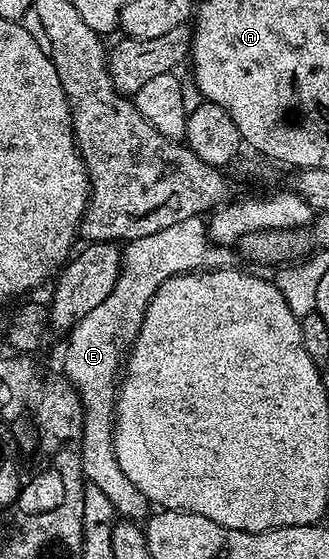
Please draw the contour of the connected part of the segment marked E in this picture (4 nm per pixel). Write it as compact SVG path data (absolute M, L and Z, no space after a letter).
M199 217L177 221L177 225L169 225L169 229L130 240L122 248L119 276L109 297L105 297L93 313L85 313L66 336L67 348L63 351L61 371L75 386L83 402L83 436L79 442L83 478L97 485L124 519L146 520L149 501L136 489L133 481L125 477L115 456L115 396L121 368L129 348L143 328L143 316L159 286L175 275L232 266L233 260L227 251L230 250L226 246L212 243L207 234L207 223Z

